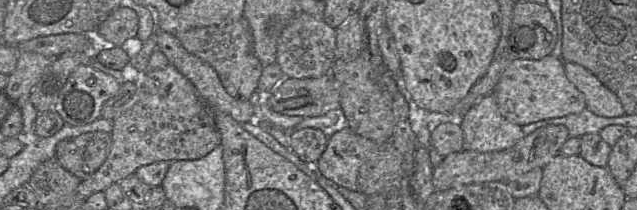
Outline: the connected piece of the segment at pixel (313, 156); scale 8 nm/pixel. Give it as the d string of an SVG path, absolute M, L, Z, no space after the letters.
M302 128L290 134L292 151L304 162L316 164L328 144L328 138L321 129Z

